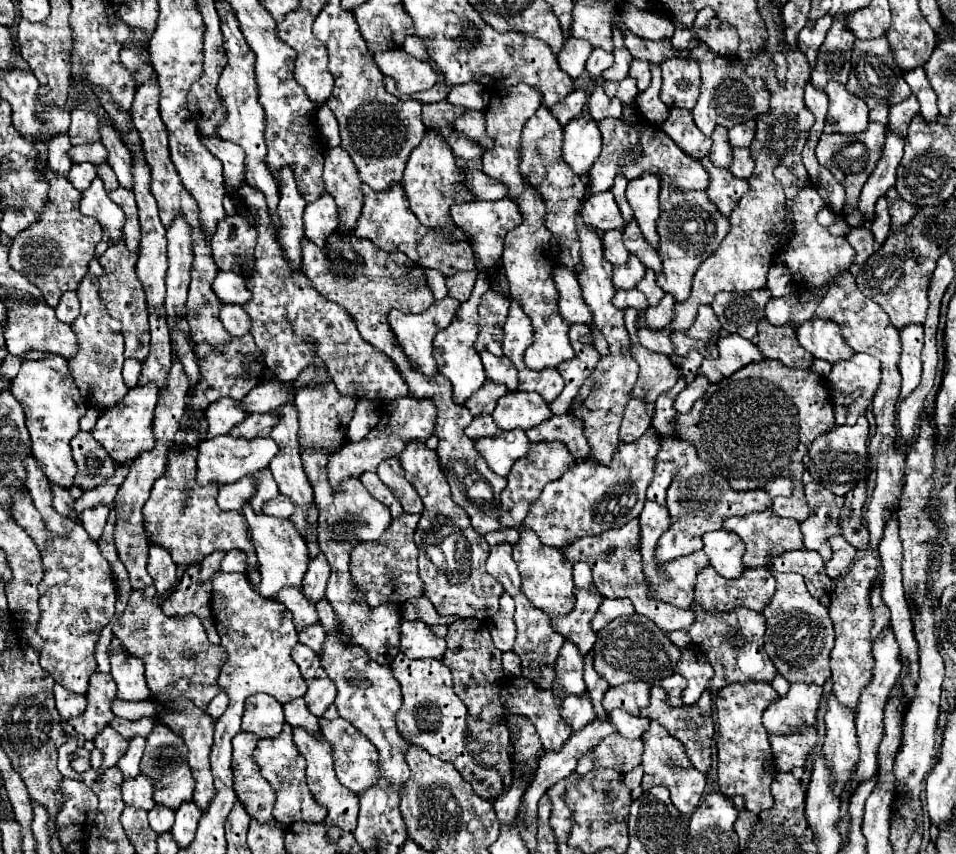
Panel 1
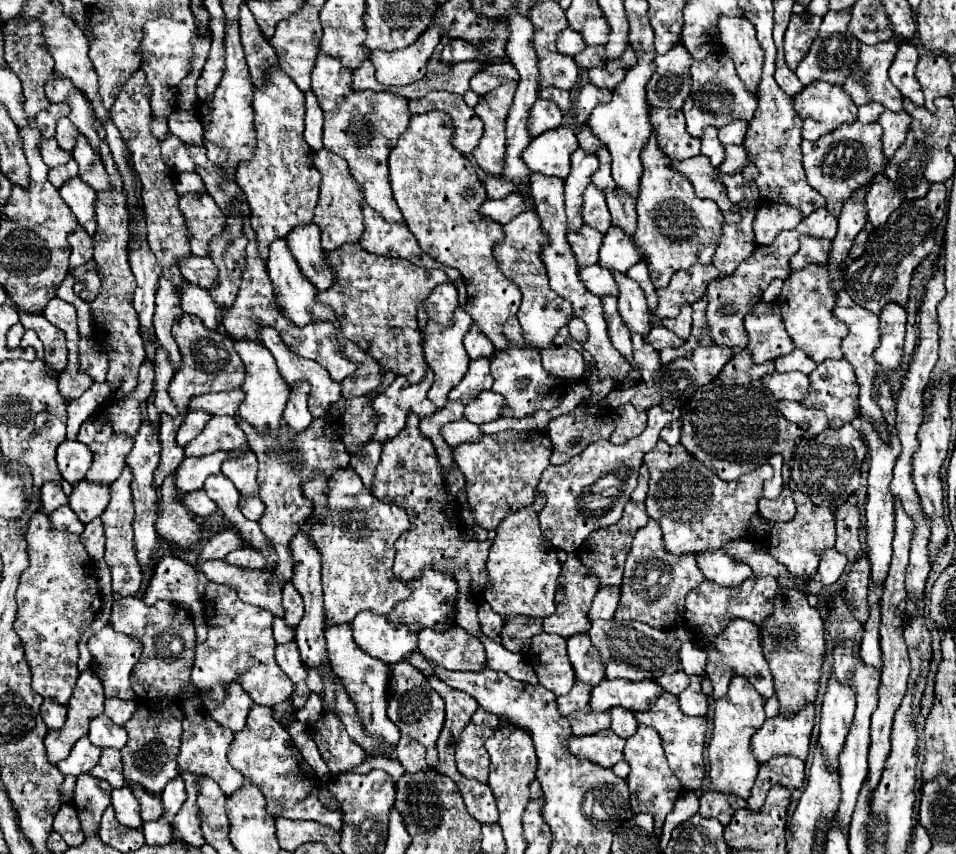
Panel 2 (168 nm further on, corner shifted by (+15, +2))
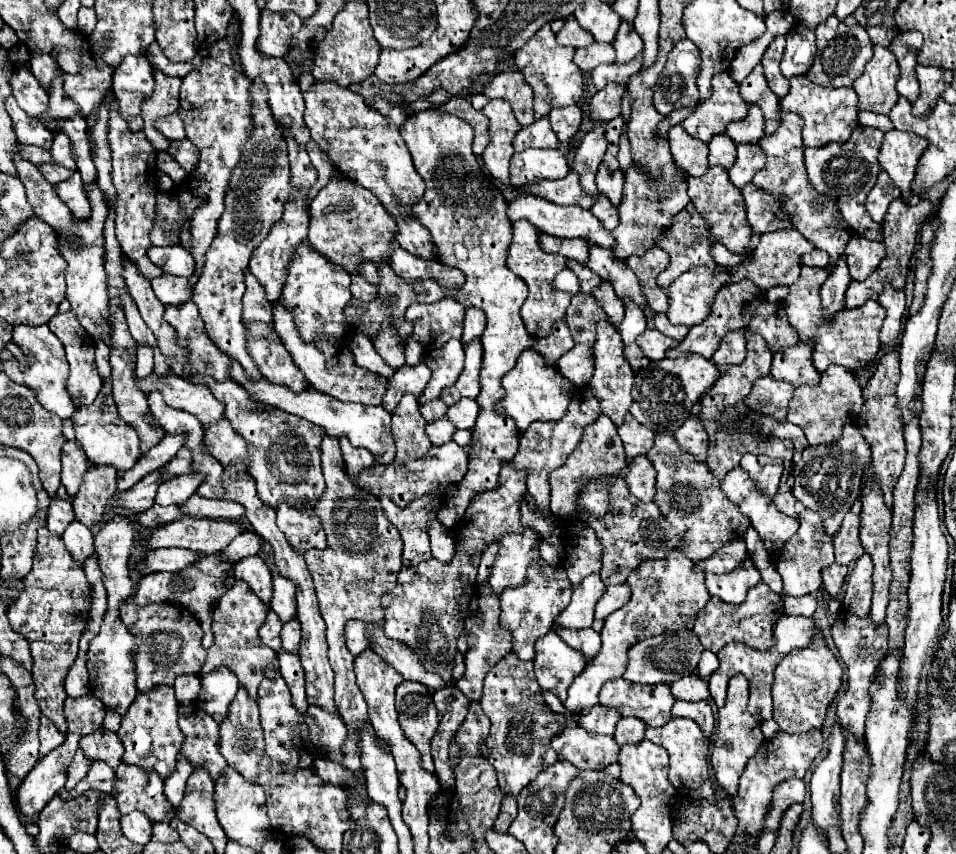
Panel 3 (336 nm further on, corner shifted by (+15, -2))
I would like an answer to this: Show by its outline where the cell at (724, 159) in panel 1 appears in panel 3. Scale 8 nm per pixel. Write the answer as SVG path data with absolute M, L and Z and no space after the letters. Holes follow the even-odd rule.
M724 133L716 135L710 141L708 147L710 147L710 157L708 157L710 165L720 165L724 169L730 169L734 165L734 161L736 161L736 143L728 135L724 135Z

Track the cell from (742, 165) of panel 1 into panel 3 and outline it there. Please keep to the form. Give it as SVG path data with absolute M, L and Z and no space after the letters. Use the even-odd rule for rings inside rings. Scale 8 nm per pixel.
M738 145L738 159L736 163L730 167L728 175L730 181L740 189L746 187L752 177L764 167L766 159L764 159L764 151L760 151L758 145Z

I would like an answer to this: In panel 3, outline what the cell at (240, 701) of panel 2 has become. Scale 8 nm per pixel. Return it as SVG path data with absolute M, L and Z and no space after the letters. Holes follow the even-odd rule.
M216 667L216 671L200 677L200 695L198 705L216 721L222 723L222 719L228 713L228 707L238 691L238 679L228 667Z

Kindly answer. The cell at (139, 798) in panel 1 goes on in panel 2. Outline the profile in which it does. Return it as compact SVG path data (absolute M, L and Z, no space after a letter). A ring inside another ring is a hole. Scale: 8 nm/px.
M124 785L120 789L112 789L112 807L116 811L116 819L122 825L134 827L134 829L142 827L140 803L138 803L138 799L134 797L134 793L128 785Z

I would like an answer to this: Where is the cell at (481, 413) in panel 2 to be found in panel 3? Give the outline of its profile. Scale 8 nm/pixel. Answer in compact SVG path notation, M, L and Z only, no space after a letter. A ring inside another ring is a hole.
M460 399L456 405L448 407L446 417L456 429L472 429L478 417L478 403L474 399Z

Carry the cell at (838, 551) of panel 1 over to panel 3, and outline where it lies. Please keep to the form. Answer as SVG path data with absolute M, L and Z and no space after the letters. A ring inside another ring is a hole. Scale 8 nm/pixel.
M834 563L834 565L828 567L828 569L824 569L824 571L822 571L824 589L826 589L832 597L836 597L836 595L840 593L840 589L842 589L842 583L844 583L846 575L848 575L848 567L838 565L838 563Z

